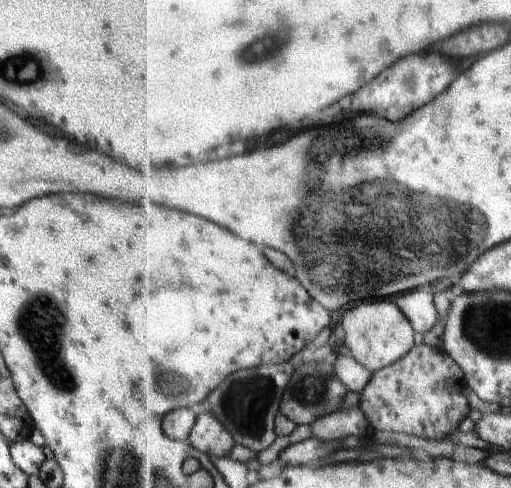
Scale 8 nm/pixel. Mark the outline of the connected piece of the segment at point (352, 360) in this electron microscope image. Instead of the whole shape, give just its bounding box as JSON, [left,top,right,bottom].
[336,354,373,410]

